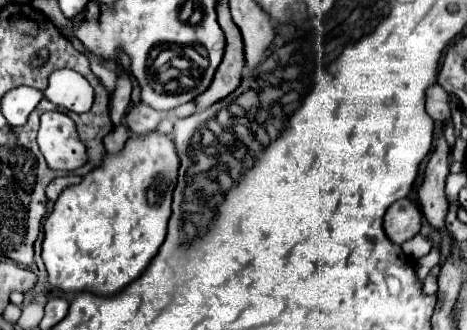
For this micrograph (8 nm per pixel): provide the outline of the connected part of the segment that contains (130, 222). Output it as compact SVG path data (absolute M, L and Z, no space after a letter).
M149 132L145 136L129 138L125 148L119 154L107 156L103 166L93 170L93 172L89 172L83 178L81 184L63 190L61 196L57 198L55 206L53 206L53 212L45 220L45 240L43 240L43 254L41 256L43 256L43 262L45 262L47 274L49 274L49 284L59 288L59 290L65 290L65 292L91 292L91 294L97 294L97 296L113 296L113 294L121 292L125 286L129 286L133 280L137 280L143 274L143 270L149 266L149 262L155 258L157 250L161 248L161 244L165 240L167 220L171 216L171 194L173 194L173 188L175 188L175 182L177 182L177 168L179 168L179 158L177 158L173 140L169 136L161 136L161 134Z

